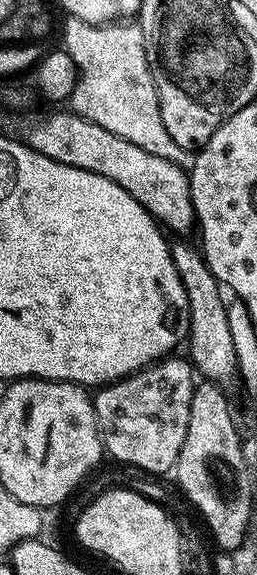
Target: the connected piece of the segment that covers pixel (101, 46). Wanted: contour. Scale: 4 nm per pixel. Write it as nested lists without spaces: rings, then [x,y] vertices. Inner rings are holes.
[[[71,16],[65,21],[62,46],[73,59],[77,74],[69,100],[72,110],[146,152],[172,160],[179,168],[190,171],[196,164],[197,153],[177,145],[165,128],[139,25],[125,21],[91,24]]]

